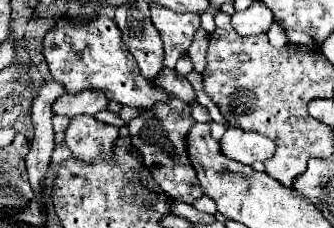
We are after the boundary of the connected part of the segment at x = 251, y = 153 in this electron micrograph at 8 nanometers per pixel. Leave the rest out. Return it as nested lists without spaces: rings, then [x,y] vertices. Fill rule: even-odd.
[[[227,127],[221,137],[221,151],[229,159],[237,159],[243,165],[253,165],[255,161],[265,161],[275,153],[275,141],[253,131],[241,131],[235,127]]]

